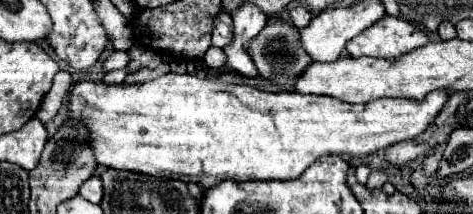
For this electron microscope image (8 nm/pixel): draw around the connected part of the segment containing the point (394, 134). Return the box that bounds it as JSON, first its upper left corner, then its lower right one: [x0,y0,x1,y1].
[69,73,451,189]

